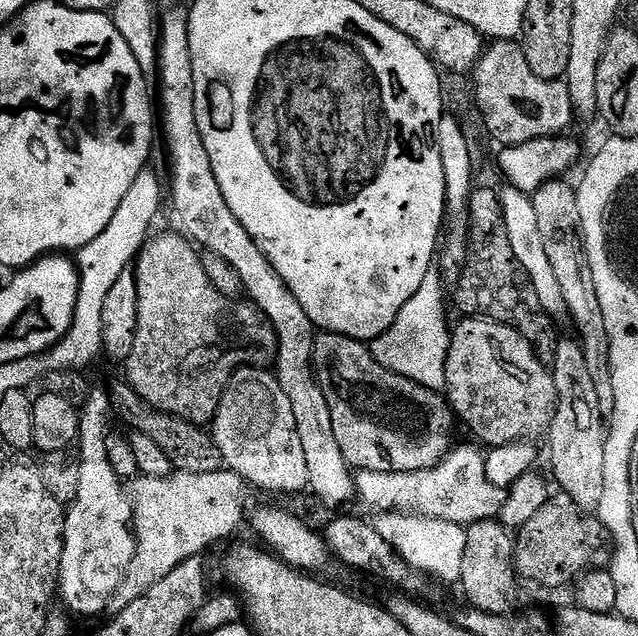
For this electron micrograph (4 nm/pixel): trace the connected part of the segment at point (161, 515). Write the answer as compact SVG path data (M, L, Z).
M223 468L217 473L176 469L167 475L140 475L131 482L138 544L127 580L130 585L132 581L136 593L145 593L158 579L166 579L178 563L201 556L207 545L230 536L243 523L248 509L249 482L231 468Z

